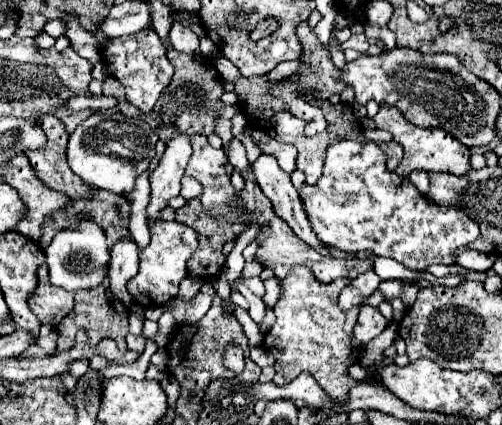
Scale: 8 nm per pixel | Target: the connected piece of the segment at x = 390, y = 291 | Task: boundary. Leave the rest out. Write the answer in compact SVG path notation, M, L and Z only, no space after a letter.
M384 280L378 290L384 294L386 300L392 300L392 298L402 298L402 290L408 284L410 282L406 282L406 280Z

